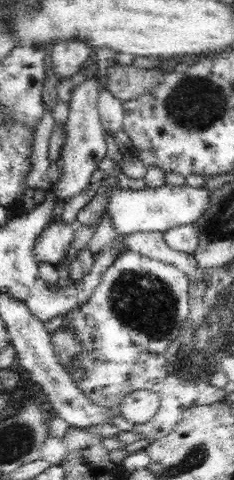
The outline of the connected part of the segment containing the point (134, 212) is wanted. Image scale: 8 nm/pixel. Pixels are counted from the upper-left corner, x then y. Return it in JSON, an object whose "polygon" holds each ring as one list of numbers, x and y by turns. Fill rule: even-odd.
{"polygon":[[165,183,156,189,145,186,139,190,125,189,118,185,109,192,109,202,102,214,110,216,118,235,138,232,166,233,171,228,194,223,209,206,209,198,211,191,203,185,195,188,187,183,179,186]]}

